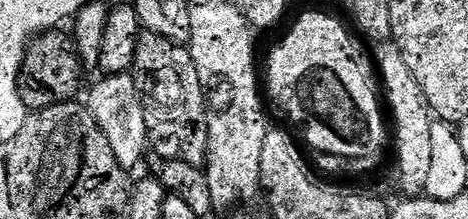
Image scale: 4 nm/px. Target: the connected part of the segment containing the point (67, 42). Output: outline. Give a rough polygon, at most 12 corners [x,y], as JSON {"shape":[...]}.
{"shape":[[41,33],[18,92],[29,112],[68,104],[81,88],[72,35]]}

